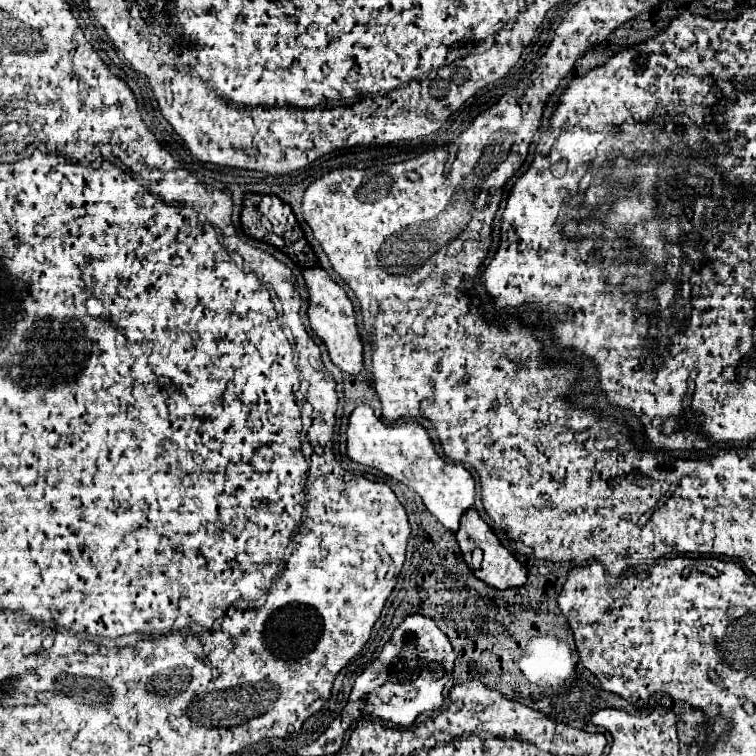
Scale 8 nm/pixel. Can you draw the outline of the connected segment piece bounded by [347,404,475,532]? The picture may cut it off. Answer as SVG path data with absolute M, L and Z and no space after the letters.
M359 404L349 418L347 454L353 462L375 468L417 490L427 510L451 532L457 532L463 512L475 506L475 480L471 472L463 464L451 466L439 458L429 434L419 424L387 426L373 414L371 406Z

